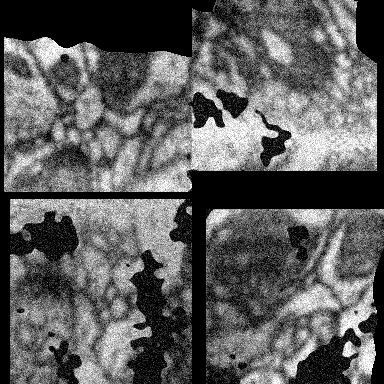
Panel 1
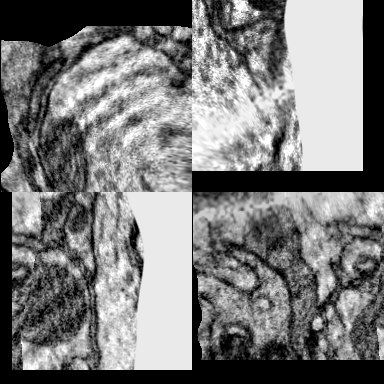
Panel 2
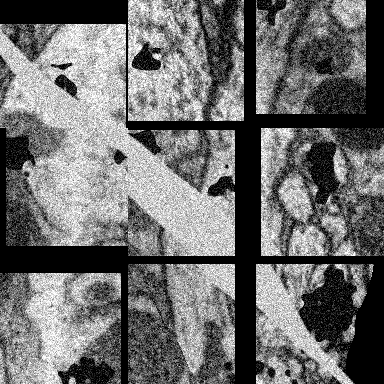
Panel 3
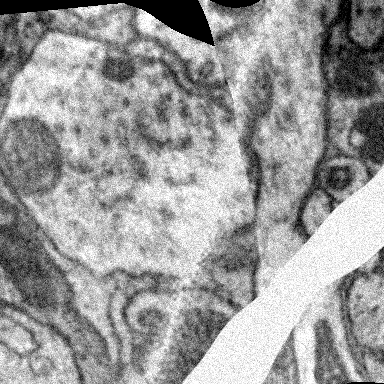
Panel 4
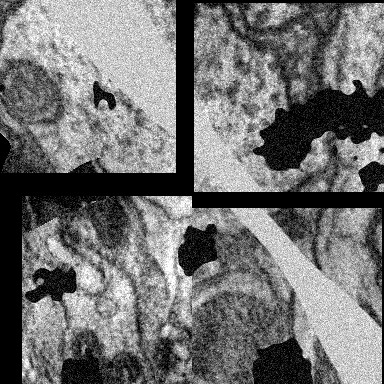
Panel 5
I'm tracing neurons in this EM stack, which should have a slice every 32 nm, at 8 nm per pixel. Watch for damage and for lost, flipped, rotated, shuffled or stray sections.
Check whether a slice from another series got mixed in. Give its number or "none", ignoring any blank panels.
1

